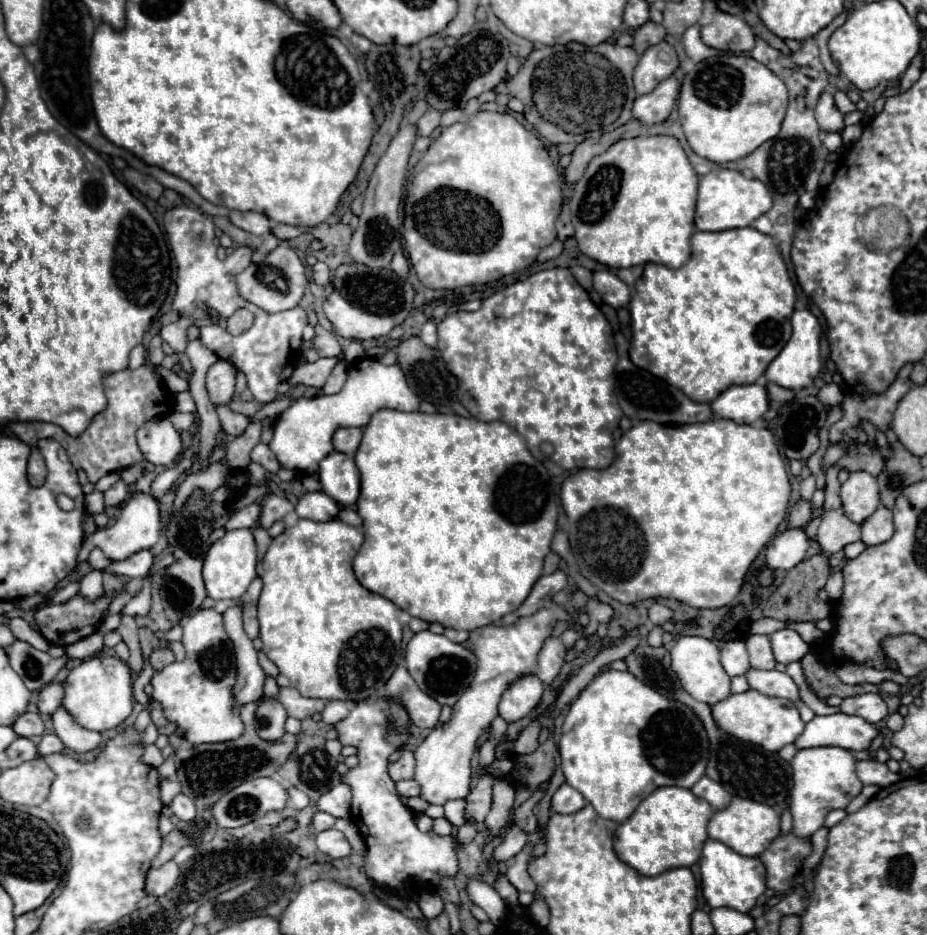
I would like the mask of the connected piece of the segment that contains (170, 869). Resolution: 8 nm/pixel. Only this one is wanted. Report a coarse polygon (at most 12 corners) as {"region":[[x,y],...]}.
{"region":[[174,860],[152,868],[146,890],[152,896],[174,888],[180,868]]}

